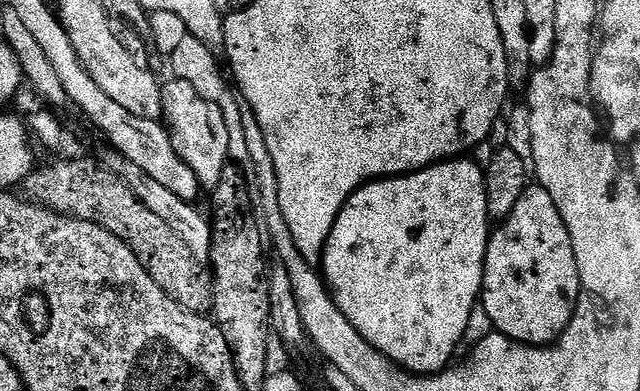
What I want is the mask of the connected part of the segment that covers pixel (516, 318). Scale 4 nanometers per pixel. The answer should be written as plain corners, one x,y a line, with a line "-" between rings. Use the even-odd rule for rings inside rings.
527,185
511,214
491,233
484,260
481,313
482,310
486,313
487,320
494,325
491,327
497,333
508,336
514,342
522,342
526,346
548,346
558,341
568,324
574,321
574,308
581,291
582,281
576,264
576,252
572,248
568,228
556,208
556,200
548,196
543,186

